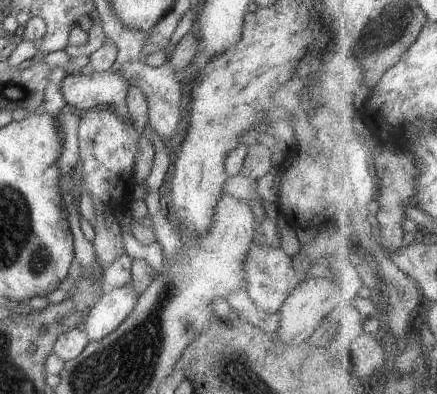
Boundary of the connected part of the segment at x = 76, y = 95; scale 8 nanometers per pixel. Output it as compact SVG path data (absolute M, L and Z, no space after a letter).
M110 69L88 75L66 75L60 82L67 108L76 113L100 104L114 104L115 110L122 112L122 116L128 116L125 98L130 87L120 72L112 72Z

